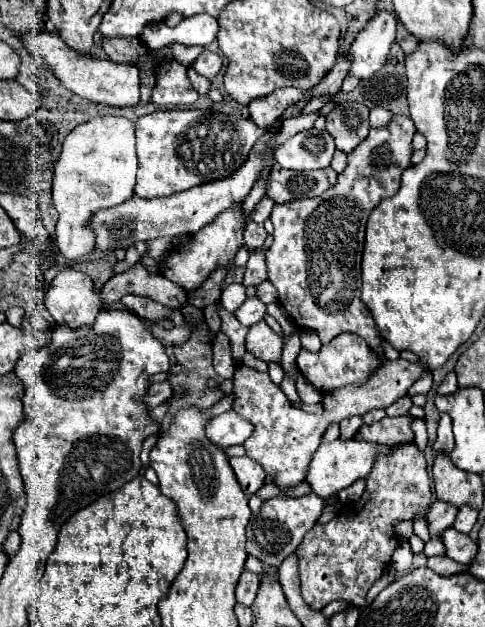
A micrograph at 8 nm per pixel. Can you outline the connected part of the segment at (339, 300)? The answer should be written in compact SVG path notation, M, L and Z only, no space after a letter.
M394 116L392 122L386 128L370 130L370 138L366 138L354 152L348 154L348 166L342 174L338 174L338 184L324 192L318 198L306 198L306 200L292 200L284 204L274 204L272 210L272 224L274 224L274 244L266 252L266 264L268 264L268 280L278 290L278 302L286 308L286 312L292 316L294 324L298 328L310 328L318 332L322 344L328 344L334 336L342 332L354 332L360 334L372 350L380 358L382 346L380 346L380 332L376 330L374 318L370 310L360 300L362 280L360 280L360 262L362 262L362 248L364 248L364 230L366 220L372 208L376 208L384 198L390 198L400 188L402 172L412 164L412 136L416 128L414 122L406 116Z

